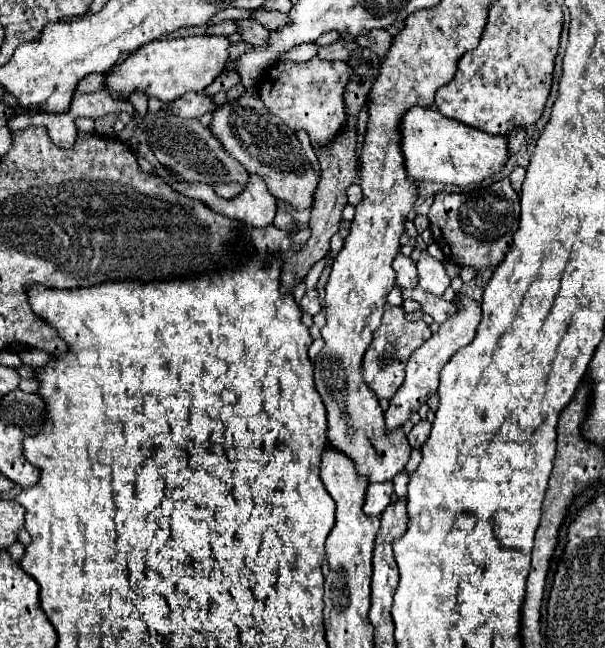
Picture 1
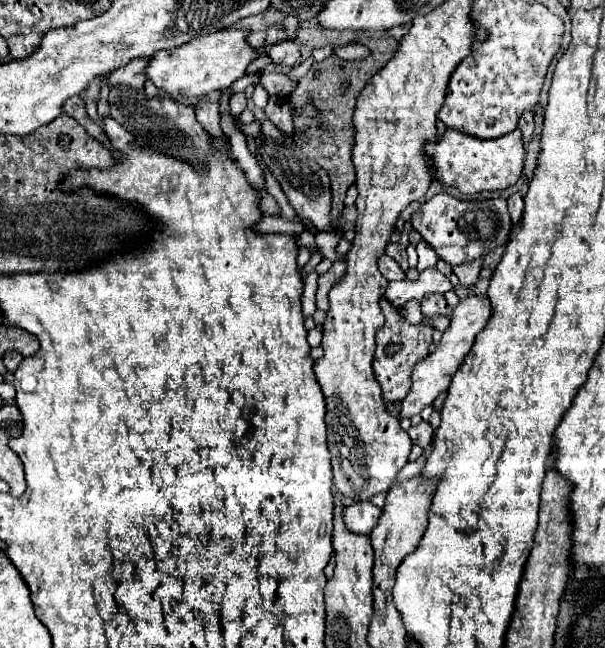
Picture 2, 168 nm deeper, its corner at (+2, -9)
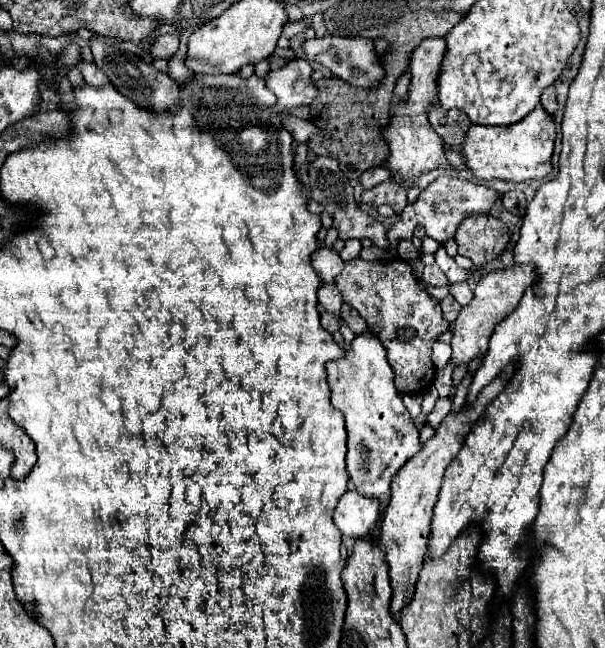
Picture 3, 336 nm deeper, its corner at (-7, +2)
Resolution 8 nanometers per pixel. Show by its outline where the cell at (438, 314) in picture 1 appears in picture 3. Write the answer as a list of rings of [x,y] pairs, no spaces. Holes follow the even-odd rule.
[[[437,264],[425,266],[421,280],[423,280],[425,284],[429,284],[429,286],[447,286],[447,284],[449,284],[447,276],[441,272],[441,268],[437,268]]]

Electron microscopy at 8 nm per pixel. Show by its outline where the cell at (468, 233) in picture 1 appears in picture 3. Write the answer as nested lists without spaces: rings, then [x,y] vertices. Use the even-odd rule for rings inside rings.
[[[439,176],[433,184],[429,184],[419,194],[419,198],[413,204],[405,206],[405,210],[399,214],[399,220],[387,230],[389,252],[391,252],[389,256],[397,254],[397,246],[401,240],[413,238],[415,226],[425,226],[427,236],[435,238],[437,242],[447,242],[449,238],[455,236],[455,230],[465,216],[469,216],[471,212],[489,212],[499,196],[501,196],[499,192],[495,192],[493,188],[487,188],[483,184],[473,184],[469,180],[461,180],[455,176]]]

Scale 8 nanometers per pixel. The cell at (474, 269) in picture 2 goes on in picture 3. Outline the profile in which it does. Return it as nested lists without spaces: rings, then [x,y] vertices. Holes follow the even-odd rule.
[[[471,214],[457,228],[455,240],[459,244],[461,256],[467,256],[473,264],[487,264],[487,262],[501,256],[501,252],[505,250],[505,246],[511,240],[511,230],[499,218],[495,218],[493,214]]]

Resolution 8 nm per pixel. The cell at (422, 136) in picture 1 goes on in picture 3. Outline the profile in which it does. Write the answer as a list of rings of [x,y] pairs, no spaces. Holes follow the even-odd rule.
[[[539,104],[525,120],[509,126],[471,126],[463,142],[463,156],[469,170],[483,180],[539,180],[551,172],[551,154],[553,154],[555,122],[553,116]]]

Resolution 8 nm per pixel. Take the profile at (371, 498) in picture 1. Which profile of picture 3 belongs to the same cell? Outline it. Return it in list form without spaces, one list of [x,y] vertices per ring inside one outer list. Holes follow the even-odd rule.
[[[349,490],[337,502],[333,520],[343,536],[363,538],[379,520],[379,502],[361,496],[357,490]]]

